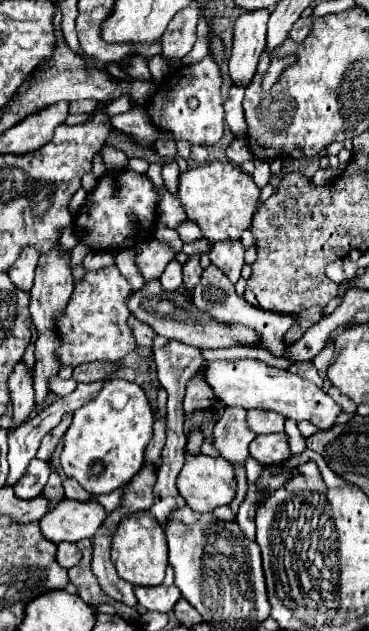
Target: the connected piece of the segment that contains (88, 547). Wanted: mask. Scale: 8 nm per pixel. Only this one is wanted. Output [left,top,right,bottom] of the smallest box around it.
[68,540,110,606]

